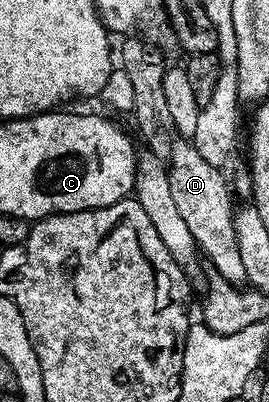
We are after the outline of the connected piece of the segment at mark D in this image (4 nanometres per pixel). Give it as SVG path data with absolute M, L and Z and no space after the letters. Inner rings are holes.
M175 141L171 144L169 174L173 189L173 202L185 225L189 225L189 233L193 233L198 250L215 266L214 274L225 281L239 285L246 280L245 264L241 262L241 252L237 249L237 233L235 232L235 216L231 199L233 191L223 180L224 172L220 168L209 165L203 160L201 153L187 141Z

